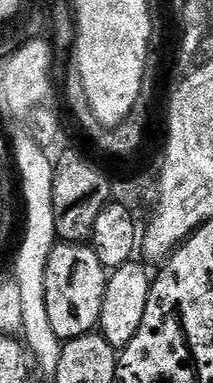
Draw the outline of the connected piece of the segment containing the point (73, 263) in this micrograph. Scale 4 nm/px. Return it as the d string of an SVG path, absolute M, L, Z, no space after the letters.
M56 243L45 270L45 303L50 325L59 340L66 342L81 338L99 328L108 277L108 269L103 267L91 246Z

